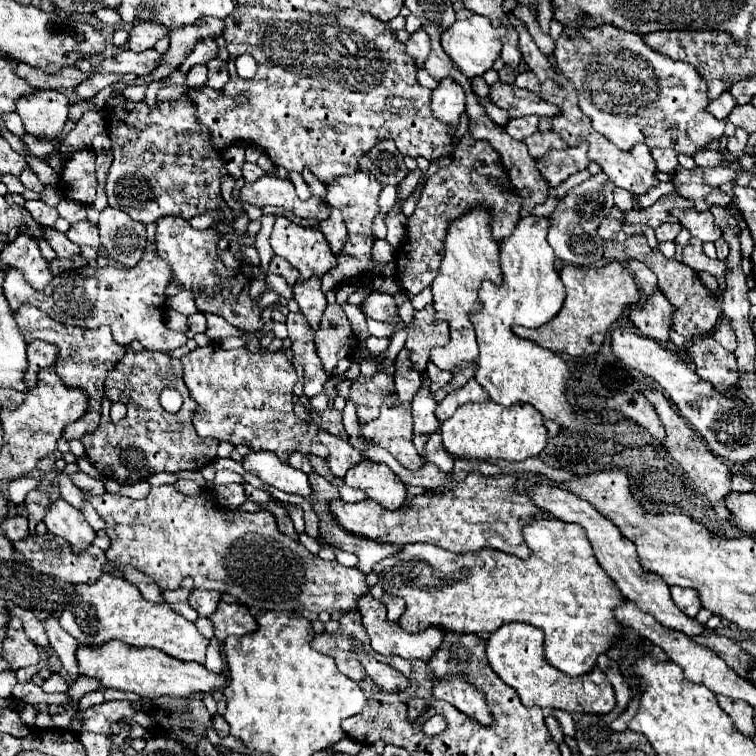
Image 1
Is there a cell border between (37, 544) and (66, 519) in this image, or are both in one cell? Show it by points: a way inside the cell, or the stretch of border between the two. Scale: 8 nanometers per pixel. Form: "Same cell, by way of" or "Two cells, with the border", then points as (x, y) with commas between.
Two cells, with the border (49, 532), (65, 538), (76, 552), (84, 550), (93, 543)

